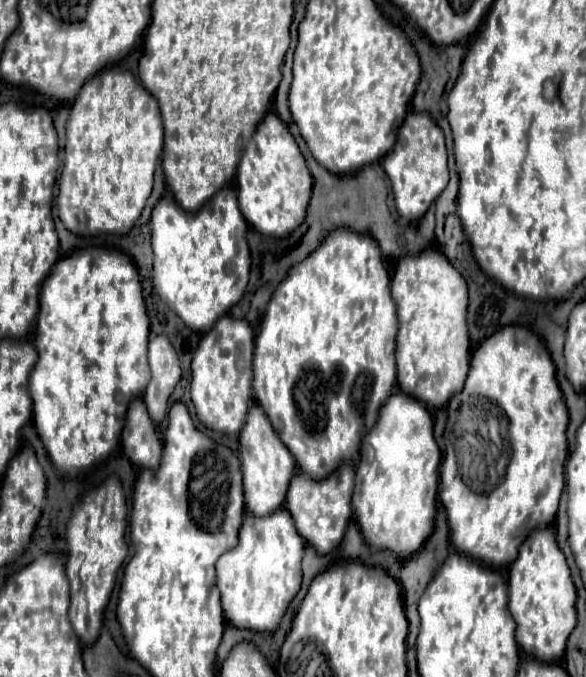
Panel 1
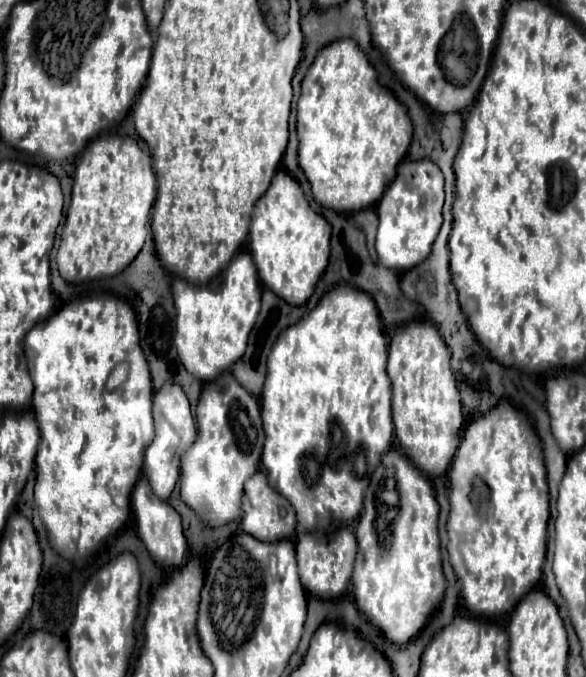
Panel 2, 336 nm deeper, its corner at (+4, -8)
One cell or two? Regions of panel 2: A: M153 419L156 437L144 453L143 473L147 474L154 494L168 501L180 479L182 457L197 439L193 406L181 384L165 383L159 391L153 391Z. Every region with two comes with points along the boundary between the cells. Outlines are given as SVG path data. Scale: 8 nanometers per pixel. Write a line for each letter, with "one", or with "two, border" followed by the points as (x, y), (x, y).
A: one

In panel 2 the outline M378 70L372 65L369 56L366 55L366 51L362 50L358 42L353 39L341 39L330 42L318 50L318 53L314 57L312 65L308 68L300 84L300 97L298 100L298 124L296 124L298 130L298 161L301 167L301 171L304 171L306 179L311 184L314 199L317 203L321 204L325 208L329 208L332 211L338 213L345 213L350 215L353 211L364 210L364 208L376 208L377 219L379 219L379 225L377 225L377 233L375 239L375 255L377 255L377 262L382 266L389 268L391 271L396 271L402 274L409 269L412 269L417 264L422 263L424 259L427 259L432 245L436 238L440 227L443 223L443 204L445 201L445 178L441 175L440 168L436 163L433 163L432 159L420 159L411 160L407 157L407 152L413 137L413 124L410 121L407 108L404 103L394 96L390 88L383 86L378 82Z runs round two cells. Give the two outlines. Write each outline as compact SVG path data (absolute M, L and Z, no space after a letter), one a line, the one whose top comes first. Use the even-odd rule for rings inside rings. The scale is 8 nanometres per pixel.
M353 39L330 42L318 50L300 84L298 100L298 161L311 184L314 199L325 208L350 215L377 203L395 180L396 167L407 157L413 124L404 103L378 82L378 70Z
M405 157L399 163L399 167L396 167L395 180L388 185L387 191L384 192L384 195L377 203L376 211L379 225L377 225L376 239L374 241L377 262L391 271L402 274L427 259L443 223L444 201L445 178L444 175L441 175L437 164L433 163L432 159L411 160L409 157Z

